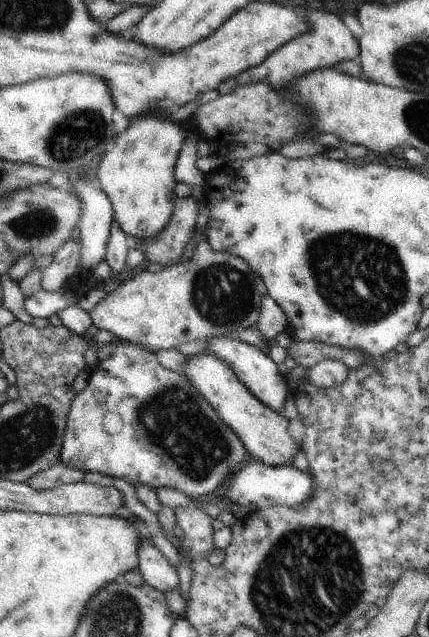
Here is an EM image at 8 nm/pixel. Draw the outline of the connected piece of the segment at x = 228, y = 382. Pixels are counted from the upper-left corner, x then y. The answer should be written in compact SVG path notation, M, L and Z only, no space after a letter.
M202 352L196 356L189 356L183 365L182 374L238 436L249 453L250 460L272 467L292 465L294 456L302 450L288 433L289 421L255 398L254 394L236 377L226 361L221 360L216 354Z

